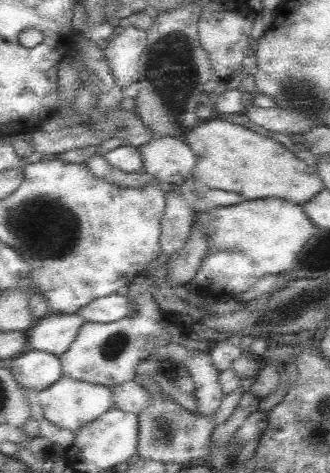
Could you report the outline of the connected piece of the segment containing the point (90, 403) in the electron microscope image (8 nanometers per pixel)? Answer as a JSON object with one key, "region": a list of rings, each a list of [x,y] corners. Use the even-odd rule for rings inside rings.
{"region":[[[60,377],[48,389],[38,391],[34,403],[38,407],[42,407],[44,419],[48,419],[52,425],[56,425],[56,427],[60,427],[64,431],[68,429],[70,433],[78,433],[82,427],[86,427],[88,423],[94,423],[110,407],[114,407],[114,399],[112,399],[110,387],[96,385],[96,383],[86,383],[86,381],[78,381],[78,379],[70,379],[70,377]]]}

